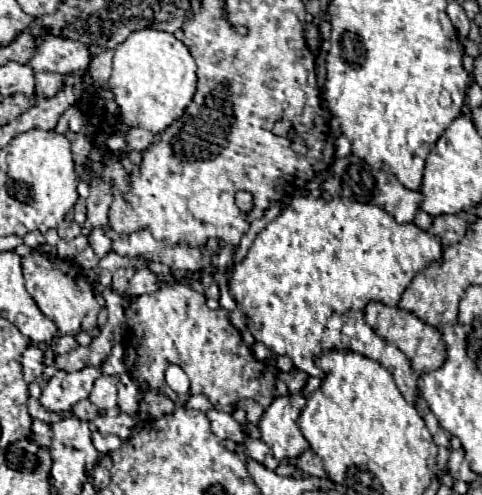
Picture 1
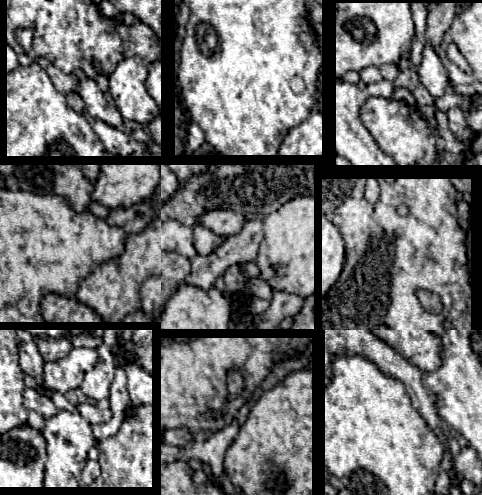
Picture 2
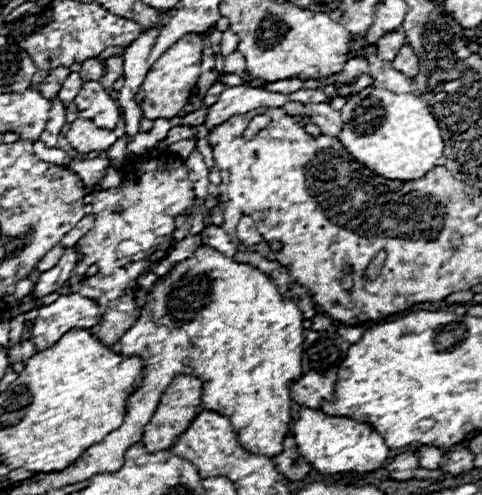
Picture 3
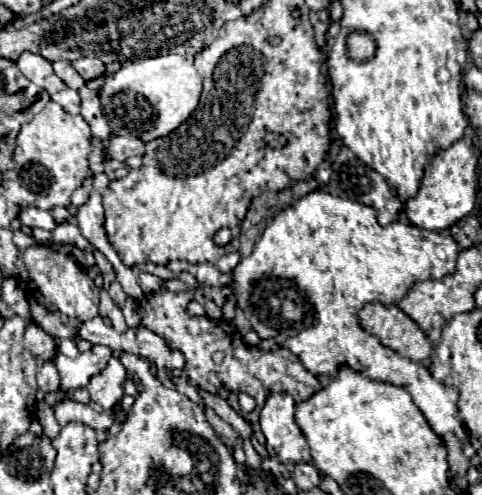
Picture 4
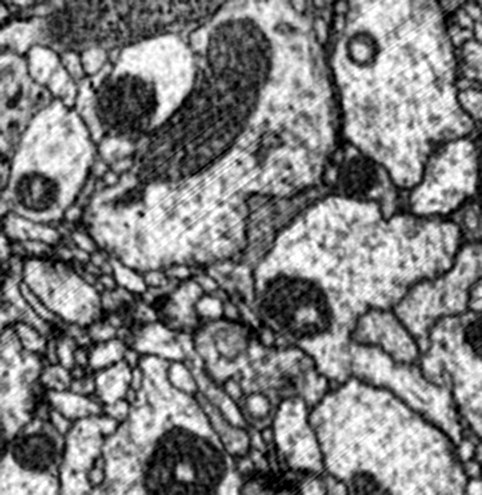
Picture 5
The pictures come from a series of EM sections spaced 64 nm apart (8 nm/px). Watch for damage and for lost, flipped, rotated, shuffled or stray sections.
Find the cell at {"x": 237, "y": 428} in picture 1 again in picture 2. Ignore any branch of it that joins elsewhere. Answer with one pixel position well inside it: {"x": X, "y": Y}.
{"x": 65, "y": 83}

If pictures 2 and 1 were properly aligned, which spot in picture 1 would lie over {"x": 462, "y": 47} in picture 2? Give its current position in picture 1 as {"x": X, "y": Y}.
{"x": 127, "y": 209}

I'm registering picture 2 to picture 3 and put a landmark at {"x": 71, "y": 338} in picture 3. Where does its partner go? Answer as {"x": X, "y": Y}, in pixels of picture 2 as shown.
{"x": 155, "y": 87}

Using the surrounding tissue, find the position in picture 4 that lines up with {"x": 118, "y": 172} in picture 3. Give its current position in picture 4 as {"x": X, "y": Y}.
{"x": 143, "y": 358}

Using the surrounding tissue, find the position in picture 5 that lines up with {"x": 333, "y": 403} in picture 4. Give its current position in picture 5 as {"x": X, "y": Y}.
{"x": 339, "y": 406}

